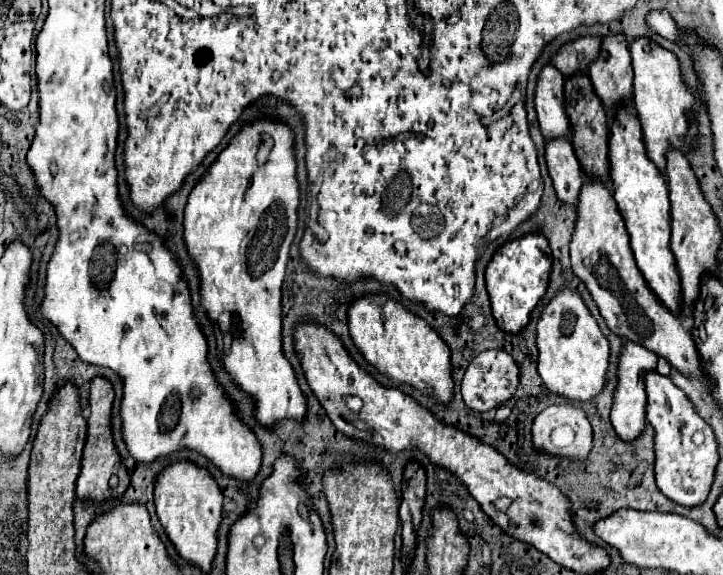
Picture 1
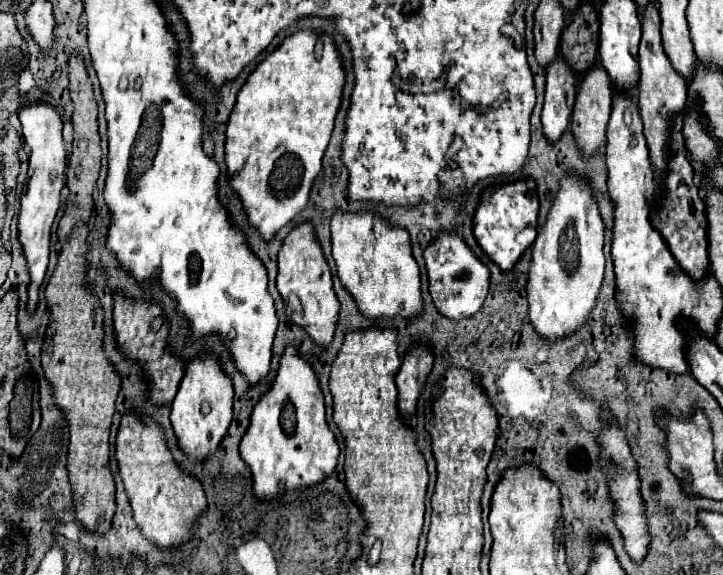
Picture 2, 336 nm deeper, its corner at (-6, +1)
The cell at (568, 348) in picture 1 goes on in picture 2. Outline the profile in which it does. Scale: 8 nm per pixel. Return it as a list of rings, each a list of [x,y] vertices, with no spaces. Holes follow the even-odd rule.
[[[576,176],[560,182],[560,192],[550,208],[546,226],[538,230],[532,246],[530,278],[526,286],[530,322],[542,338],[564,340],[576,334],[590,318],[604,276],[604,222],[590,188]]]

